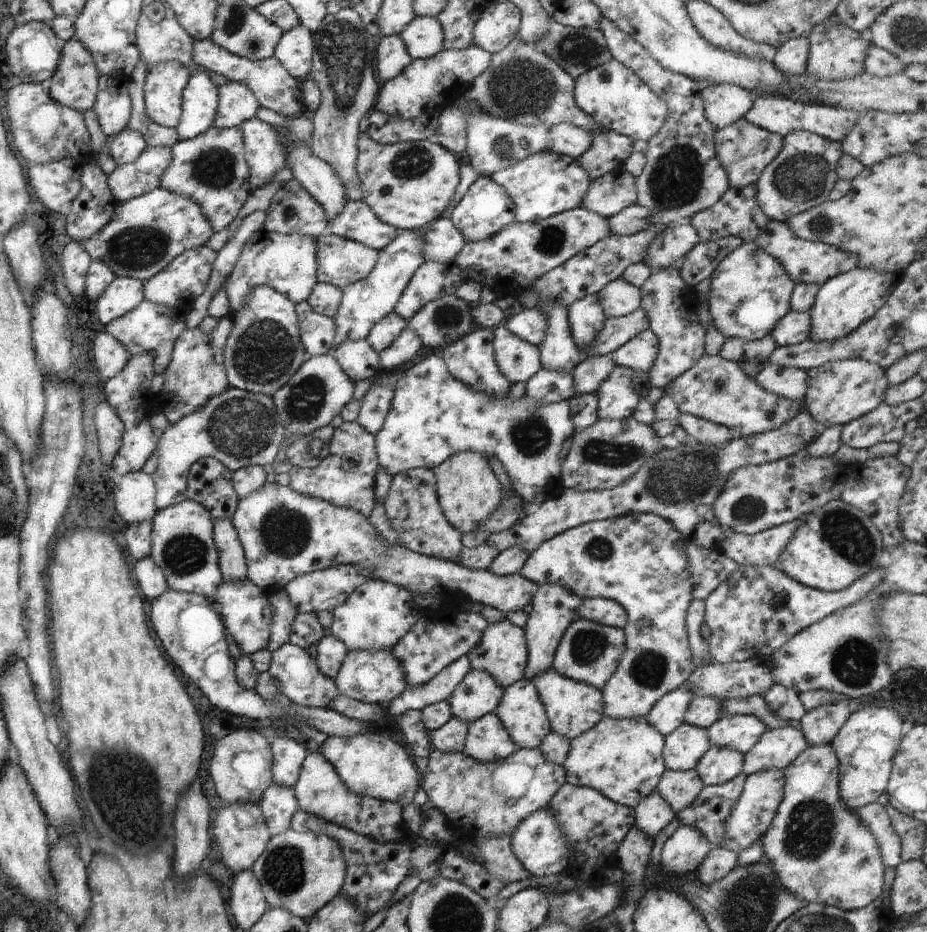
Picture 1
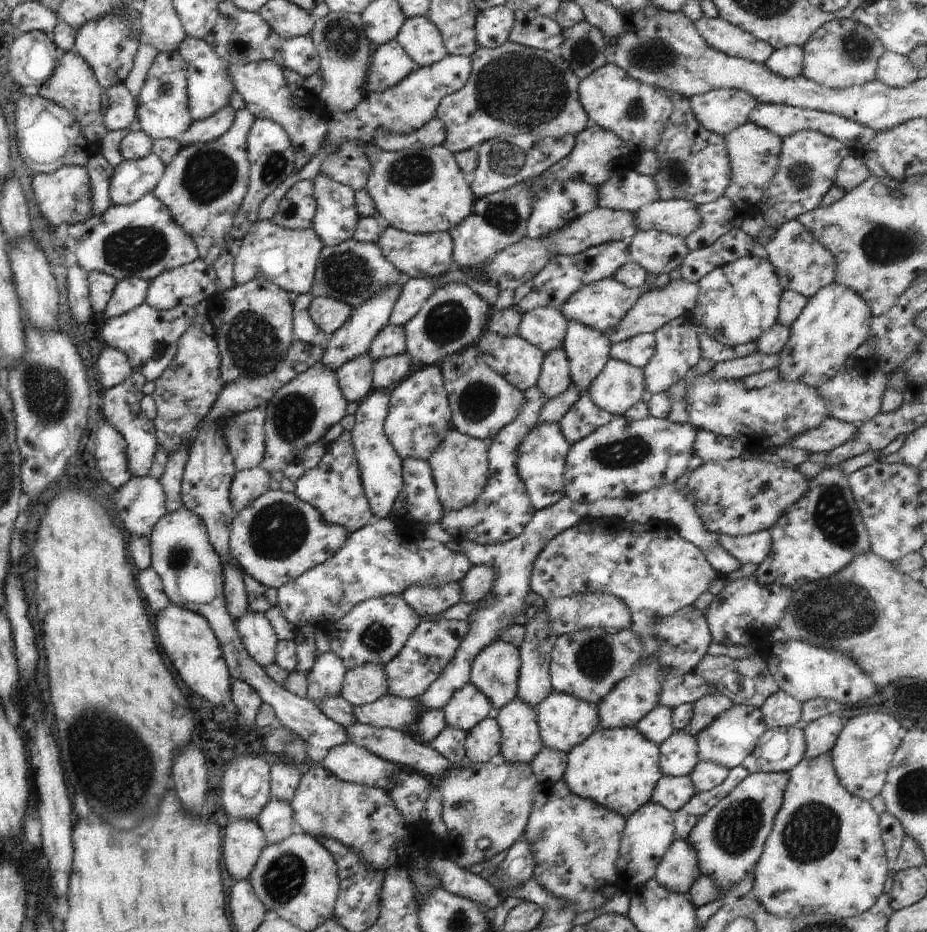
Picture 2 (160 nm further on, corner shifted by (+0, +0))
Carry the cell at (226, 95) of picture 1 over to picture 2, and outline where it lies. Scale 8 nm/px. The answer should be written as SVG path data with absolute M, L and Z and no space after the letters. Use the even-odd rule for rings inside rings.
M227 104L211 116L193 121L185 129L185 132L179 134L175 142L179 148L183 148L195 143L208 143L210 140L215 140L219 135L229 130L233 124L235 113L236 110Z

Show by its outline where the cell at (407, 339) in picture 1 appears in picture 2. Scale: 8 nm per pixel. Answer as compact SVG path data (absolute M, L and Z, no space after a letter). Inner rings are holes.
M405 352L397 356L373 361L370 368L371 391L388 392L393 386L408 376L410 364L410 355Z

